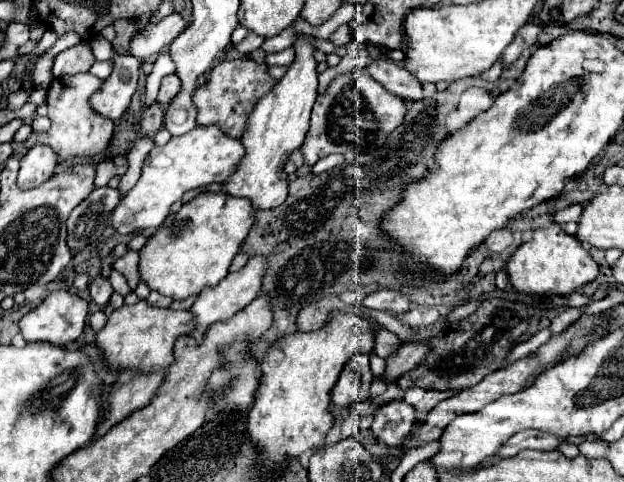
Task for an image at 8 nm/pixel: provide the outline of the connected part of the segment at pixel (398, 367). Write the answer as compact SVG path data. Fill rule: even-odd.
M412 343L412 345L402 345L392 357L386 359L386 381L396 381L402 373L414 369L420 365L420 361L426 357L428 347L426 343Z

